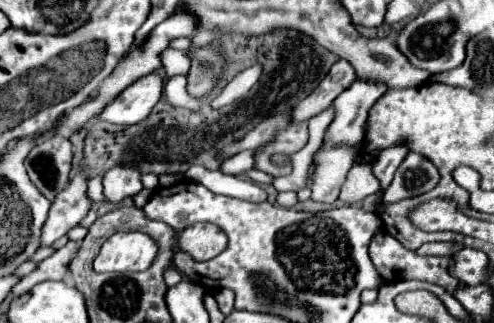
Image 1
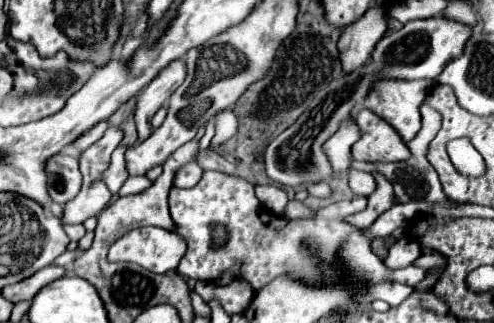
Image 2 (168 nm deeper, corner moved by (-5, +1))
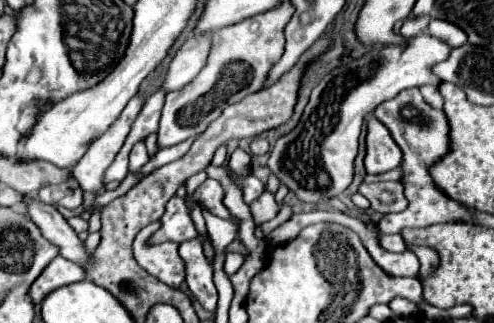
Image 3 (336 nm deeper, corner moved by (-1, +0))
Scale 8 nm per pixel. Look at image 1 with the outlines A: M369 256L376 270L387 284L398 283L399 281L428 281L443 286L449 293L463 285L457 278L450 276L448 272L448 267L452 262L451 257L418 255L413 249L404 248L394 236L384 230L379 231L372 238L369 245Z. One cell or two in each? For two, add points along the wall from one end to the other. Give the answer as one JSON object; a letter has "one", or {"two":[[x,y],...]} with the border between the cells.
{"A":"one"}

